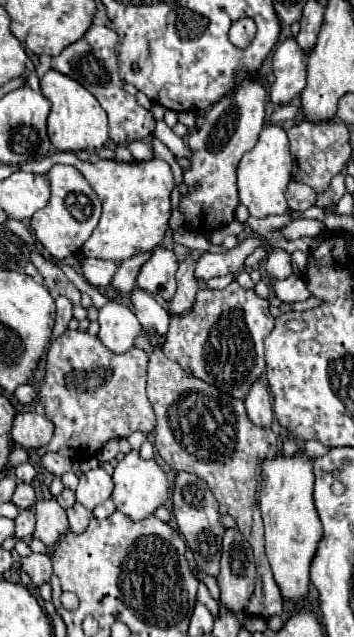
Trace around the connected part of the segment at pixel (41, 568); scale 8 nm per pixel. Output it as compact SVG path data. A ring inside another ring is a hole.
M31 553L29 557L21 559L21 569L33 579L35 585L41 585L51 577L51 557L41 553Z

